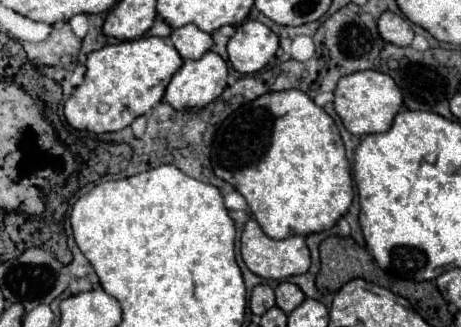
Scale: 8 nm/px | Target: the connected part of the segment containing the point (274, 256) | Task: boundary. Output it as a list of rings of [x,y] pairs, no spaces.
[[[250,219],[244,227],[242,237],[240,237],[240,251],[242,251],[242,259],[248,265],[248,269],[264,279],[284,279],[290,275],[306,273],[310,269],[310,251],[306,247],[306,239],[302,235],[292,235],[282,241],[270,239],[260,229],[256,219]]]

